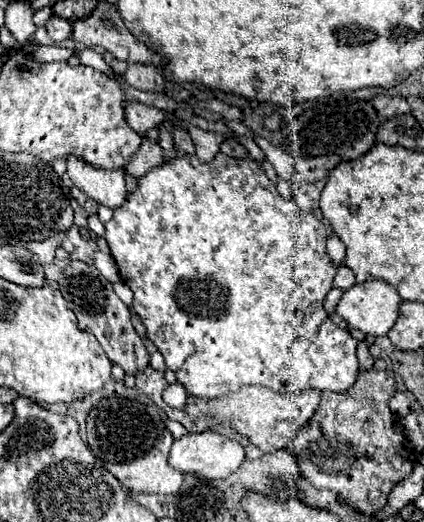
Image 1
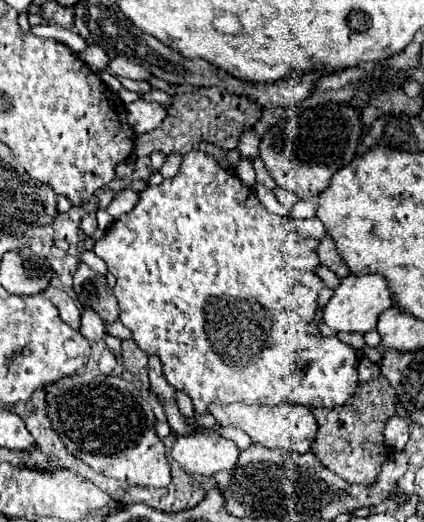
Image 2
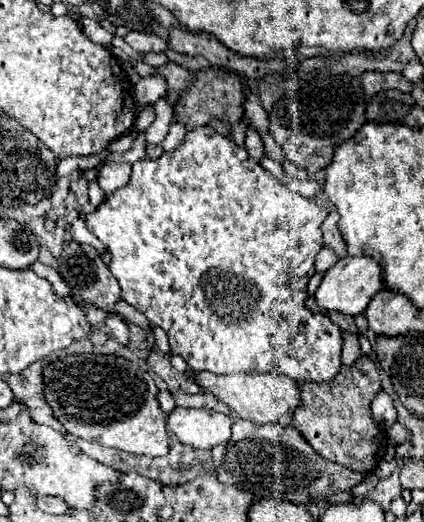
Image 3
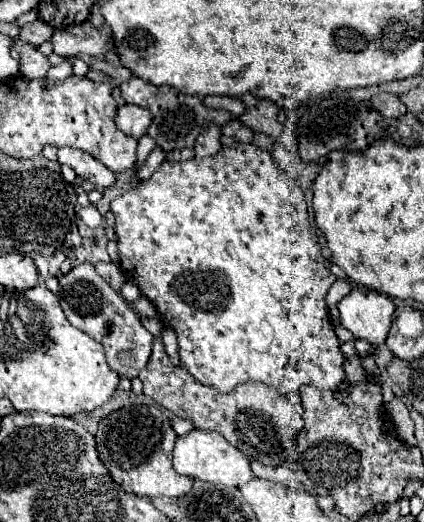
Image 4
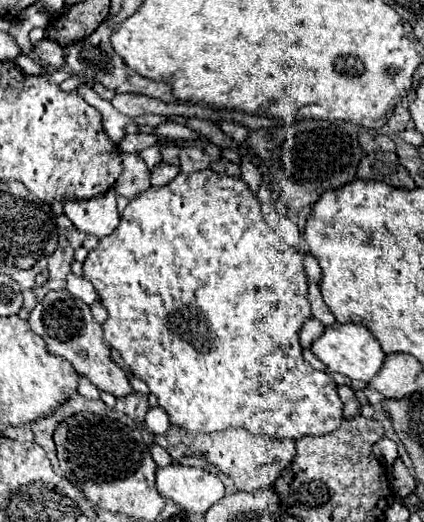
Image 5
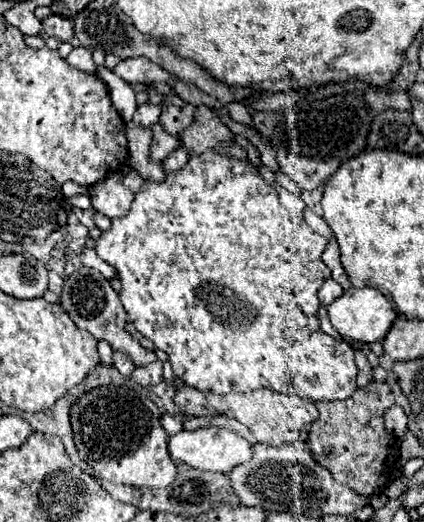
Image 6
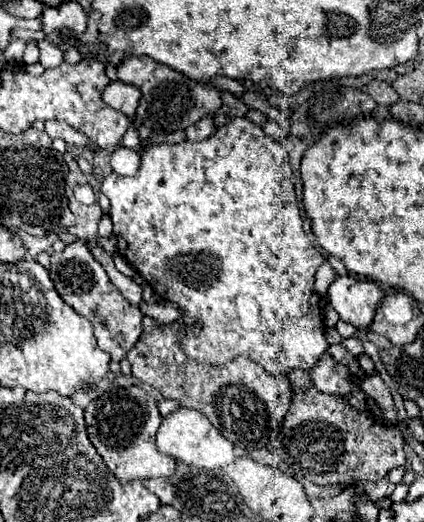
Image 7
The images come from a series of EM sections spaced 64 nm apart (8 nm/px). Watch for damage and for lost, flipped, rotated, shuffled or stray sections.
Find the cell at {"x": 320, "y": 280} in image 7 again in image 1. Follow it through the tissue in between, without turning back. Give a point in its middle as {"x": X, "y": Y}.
{"x": 345, "y": 280}

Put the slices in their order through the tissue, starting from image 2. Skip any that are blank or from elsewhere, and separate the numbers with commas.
2, 3, 6, 5, 1, 4, 7

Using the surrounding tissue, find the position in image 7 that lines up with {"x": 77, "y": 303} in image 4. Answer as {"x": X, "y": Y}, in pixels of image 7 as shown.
{"x": 65, "y": 279}

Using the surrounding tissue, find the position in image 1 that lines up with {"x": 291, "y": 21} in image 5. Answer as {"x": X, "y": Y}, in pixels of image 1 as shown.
{"x": 281, "y": 2}

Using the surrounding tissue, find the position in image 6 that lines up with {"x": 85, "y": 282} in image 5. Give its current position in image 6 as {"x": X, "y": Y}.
{"x": 107, "y": 258}

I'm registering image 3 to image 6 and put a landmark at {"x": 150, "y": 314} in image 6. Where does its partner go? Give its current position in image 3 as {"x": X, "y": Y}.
{"x": 150, "y": 295}

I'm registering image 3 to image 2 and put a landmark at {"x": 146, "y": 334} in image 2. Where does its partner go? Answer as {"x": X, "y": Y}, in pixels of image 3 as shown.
{"x": 144, "y": 308}

